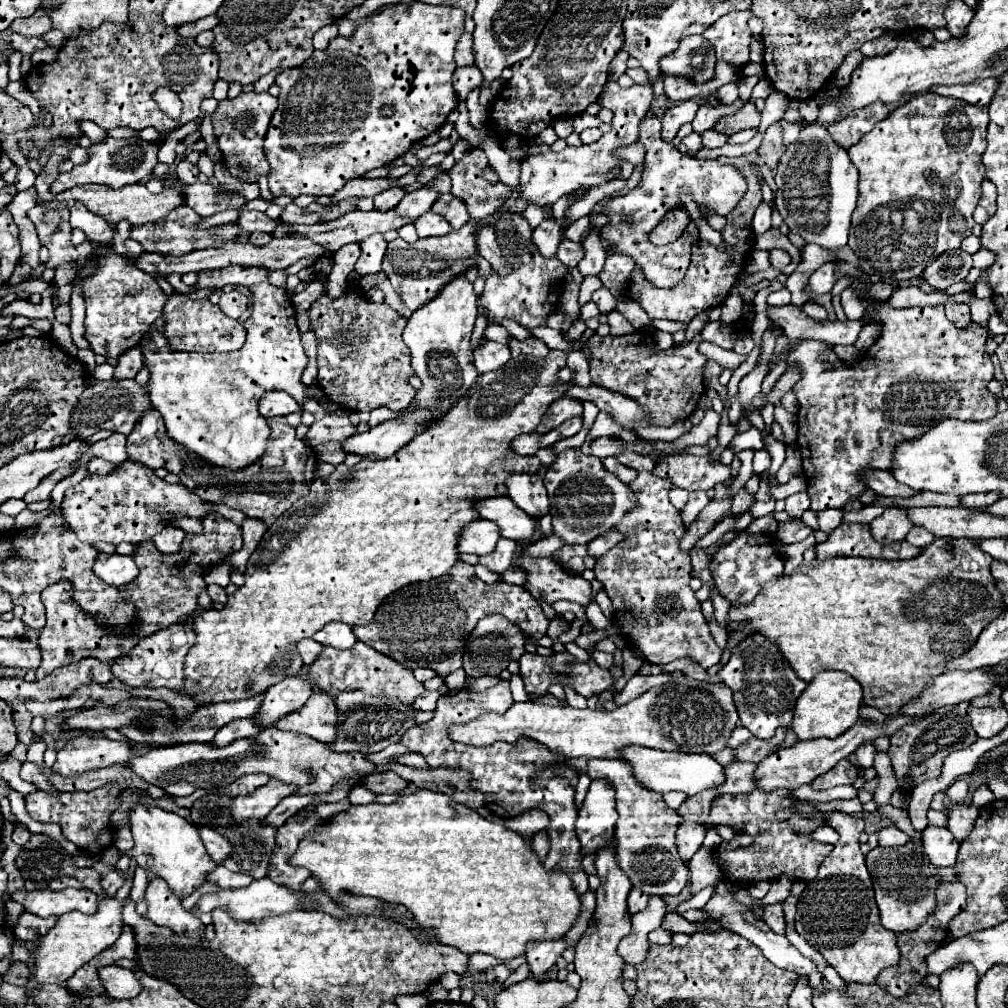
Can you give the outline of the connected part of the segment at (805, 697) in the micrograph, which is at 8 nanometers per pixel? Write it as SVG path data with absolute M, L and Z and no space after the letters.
M835 670L819 672L799 696L791 728L795 730L799 740L837 738L859 720L859 708L861 708L861 686L849 674Z

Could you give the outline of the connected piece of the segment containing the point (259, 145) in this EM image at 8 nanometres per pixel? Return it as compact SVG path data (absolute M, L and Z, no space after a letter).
M241 92L237 98L227 98L219 102L217 110L213 112L213 128L217 144L223 152L223 160L231 176L239 178L241 182L257 182L259 176L269 176L271 168L263 152L263 138L267 134L269 122L273 112L277 110L277 98L269 92L255 94L255 92Z

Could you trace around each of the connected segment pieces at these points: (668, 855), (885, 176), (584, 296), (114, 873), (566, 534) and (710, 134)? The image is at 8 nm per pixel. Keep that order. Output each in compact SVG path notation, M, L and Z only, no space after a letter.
M565 758L565 766L571 766L577 774L587 774L591 780L605 778L615 788L617 800L617 862L621 870L631 878L635 888L641 888L649 896L677 896L685 884L685 874L671 874L671 870L681 870L679 854L675 850L675 830L683 820L679 820L677 812L671 810L659 794L651 794L643 790L635 778L631 778L631 766L623 760L609 758Z
M927 92L911 98L889 118L877 122L871 132L849 148L849 156L859 168L859 198L849 234L849 246L859 258L859 270L867 276L879 272L883 282L919 278L939 254L957 250L963 238L971 236L975 224L973 210L981 198L981 182L985 180L981 154L985 150L987 122L987 108Z
M585 276L579 292L579 305L583 306L591 300L594 291L602 287L602 282L597 276Z
M111 870L111 872L103 874L101 876L101 888L103 888L103 892L107 896L115 896L115 892L123 886L125 878L127 878L127 874L121 874L119 870Z
M569 448L569 450L565 450L565 452L561 452L559 456L557 456L557 462L555 462L555 466L551 466L551 470L547 470L545 472L545 488L547 488L547 492L549 492L549 498L551 498L551 518L553 518L553 532L555 534L559 534L559 538L563 538L565 540L565 544L587 544L587 542L591 542L593 538L597 538L599 534L603 534L603 532L607 532L607 530L611 530L611 528L615 528L615 524L629 512L629 510L633 510L631 506L635 506L635 494L631 492L631 488L627 486L627 484L623 484L619 478L615 478L613 474L609 474L603 466L601 466L601 460L599 458L595 458L595 456L585 456L585 454L581 454L577 448Z
M715 130L703 132L701 138L703 138L703 148L719 148L719 146L725 146L725 142L727 142L727 136L723 136Z

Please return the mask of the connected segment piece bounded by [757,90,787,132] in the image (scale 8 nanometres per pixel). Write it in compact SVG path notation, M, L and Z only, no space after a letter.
M773 92L767 100L765 100L765 110L761 112L761 126L757 128L759 132L765 132L773 122L781 120L785 114L785 106L787 106L787 96L783 92Z

